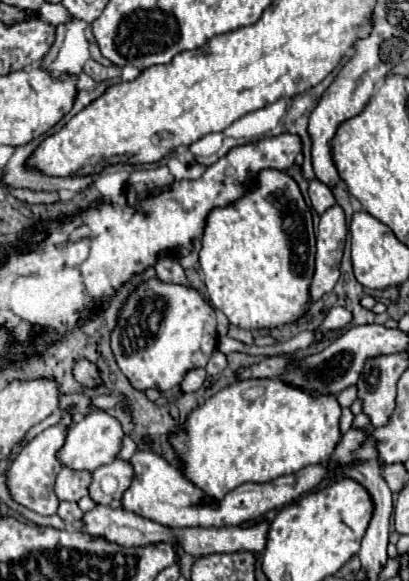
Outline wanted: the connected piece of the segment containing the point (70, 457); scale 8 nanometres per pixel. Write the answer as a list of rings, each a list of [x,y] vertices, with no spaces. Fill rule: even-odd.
[[[94,410],[84,420],[76,422],[70,428],[66,444],[58,452],[58,458],[62,460],[64,466],[68,466],[72,470],[90,470],[90,472],[94,472],[96,468],[100,468],[104,464],[110,464],[118,456],[118,452],[122,448],[122,440],[124,440],[122,424],[114,416],[110,416],[108,412]]]

